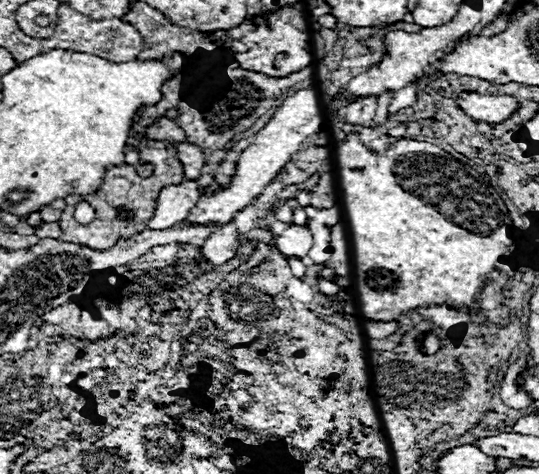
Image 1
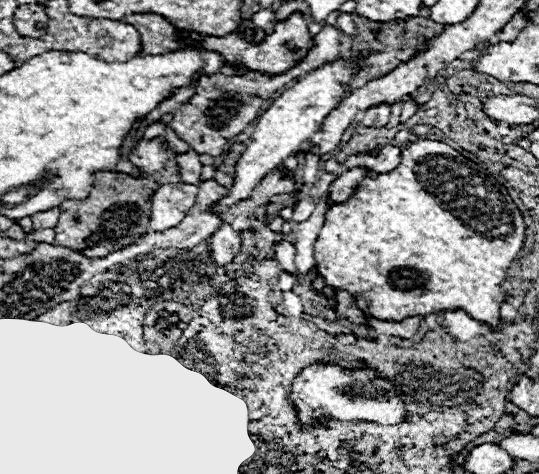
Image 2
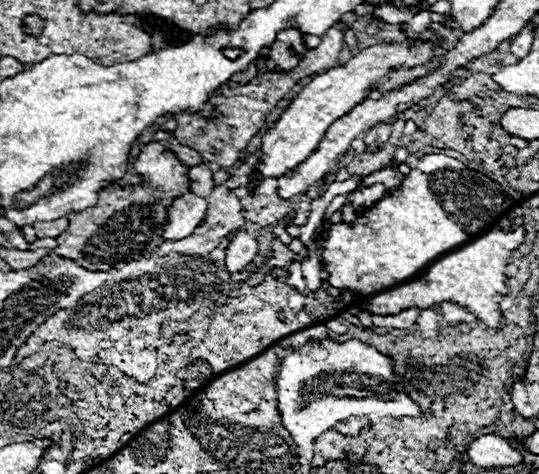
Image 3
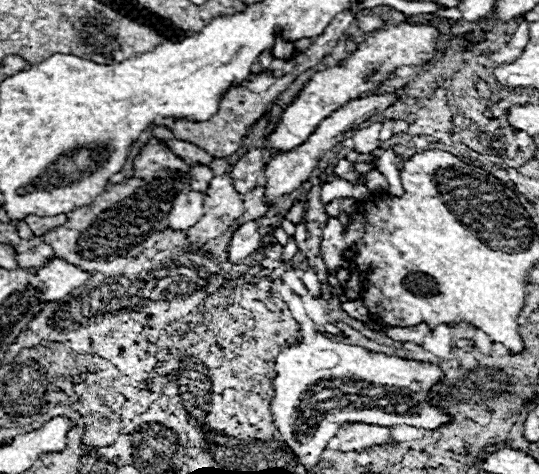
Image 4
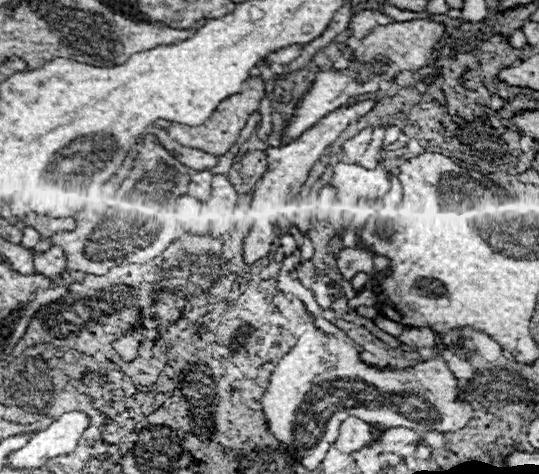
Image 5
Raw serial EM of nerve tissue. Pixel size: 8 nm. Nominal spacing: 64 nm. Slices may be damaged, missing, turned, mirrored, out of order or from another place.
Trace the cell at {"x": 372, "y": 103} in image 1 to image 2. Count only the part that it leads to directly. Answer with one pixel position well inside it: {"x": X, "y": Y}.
{"x": 375, "y": 118}

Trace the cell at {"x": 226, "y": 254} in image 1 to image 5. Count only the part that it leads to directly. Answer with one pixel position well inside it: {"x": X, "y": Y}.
{"x": 259, "y": 243}

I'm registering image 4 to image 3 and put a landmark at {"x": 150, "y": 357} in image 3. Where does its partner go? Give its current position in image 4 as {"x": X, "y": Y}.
{"x": 144, "y": 348}

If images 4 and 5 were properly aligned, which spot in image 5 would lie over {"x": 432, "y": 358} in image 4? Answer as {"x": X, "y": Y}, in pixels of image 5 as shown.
{"x": 437, "y": 358}

